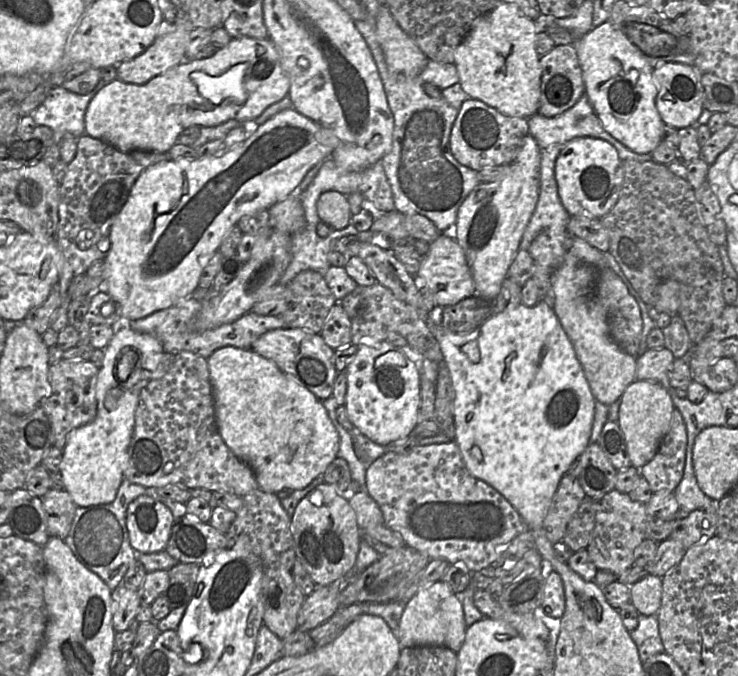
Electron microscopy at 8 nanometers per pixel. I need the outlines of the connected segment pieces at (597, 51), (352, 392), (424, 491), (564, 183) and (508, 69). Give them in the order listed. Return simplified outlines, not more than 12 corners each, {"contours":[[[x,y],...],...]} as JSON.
{"contours":[[[610,20],[571,45],[603,128],[652,153],[654,68]],[[388,341],[345,372],[356,431],[381,446],[420,421],[419,365]],[[454,440],[383,454],[366,490],[430,559],[493,565],[522,518]],[[576,137],[555,164],[560,201],[601,218],[623,162],[609,142]],[[499,1],[454,52],[466,94],[536,114],[534,21]]]}

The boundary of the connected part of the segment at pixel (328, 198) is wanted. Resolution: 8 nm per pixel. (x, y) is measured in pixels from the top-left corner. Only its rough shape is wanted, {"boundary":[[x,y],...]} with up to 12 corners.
{"boundary":[[327,191],[317,201],[321,221],[334,230],[350,224],[347,197]]}

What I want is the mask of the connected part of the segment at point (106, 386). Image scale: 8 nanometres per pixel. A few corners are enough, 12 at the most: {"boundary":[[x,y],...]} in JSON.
{"boundary":[[122,321],[104,350],[97,415],[73,429],[59,472],[78,507],[111,503],[128,467],[138,398],[116,370],[154,372],[160,341]]}

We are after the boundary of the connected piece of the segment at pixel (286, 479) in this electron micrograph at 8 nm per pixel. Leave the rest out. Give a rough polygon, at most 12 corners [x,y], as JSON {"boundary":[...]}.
{"boundary":[[251,348],[214,351],[217,430],[259,489],[338,457],[307,388]]}

